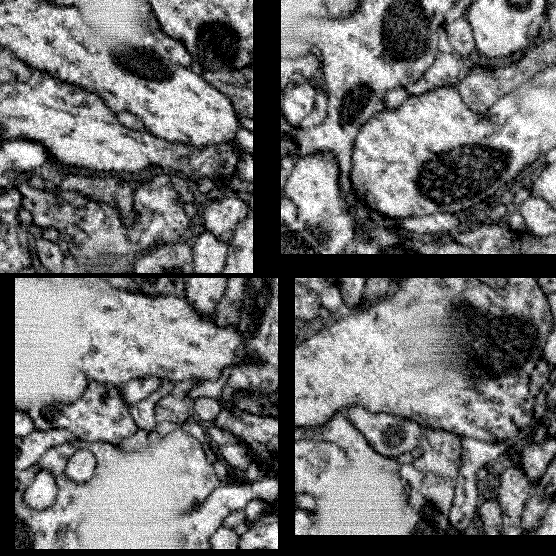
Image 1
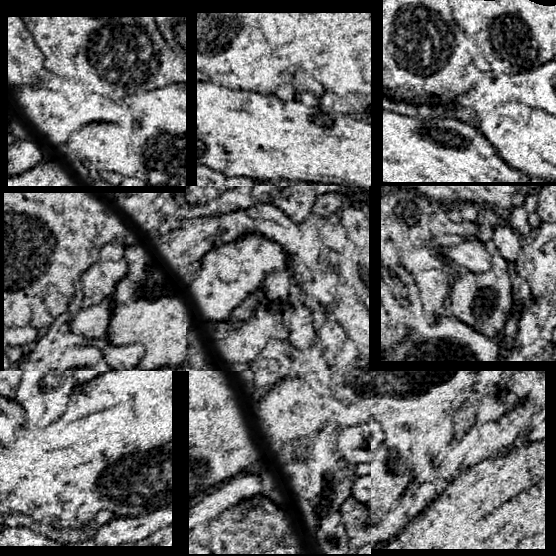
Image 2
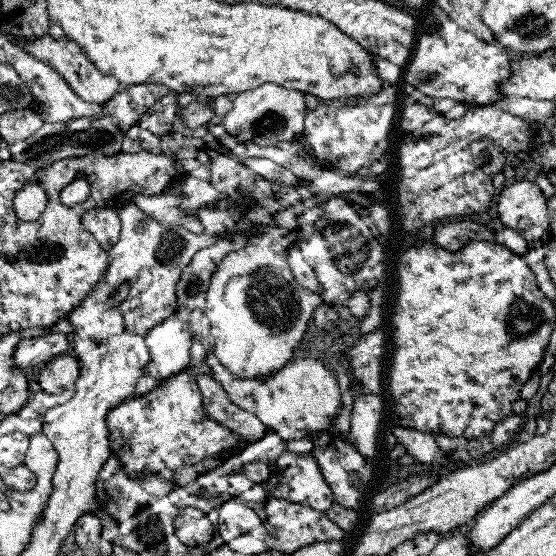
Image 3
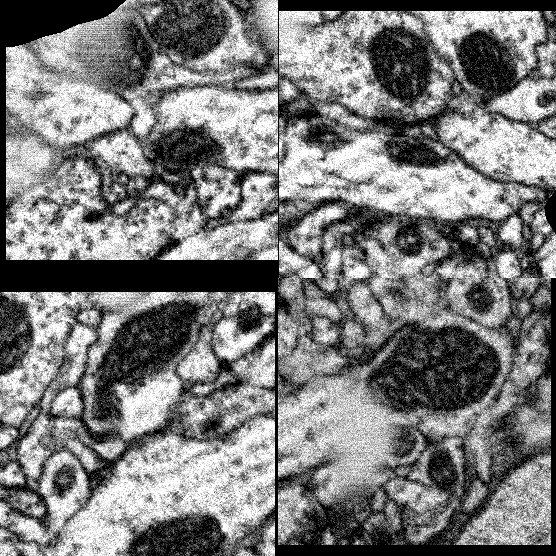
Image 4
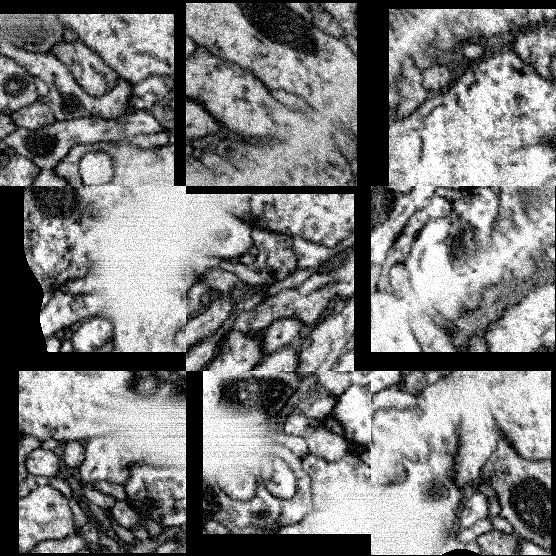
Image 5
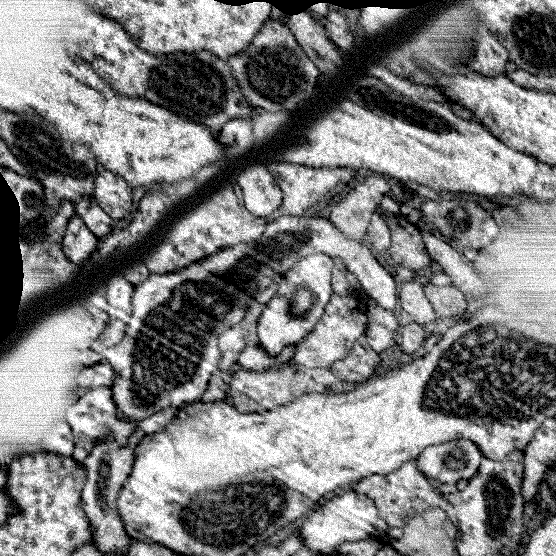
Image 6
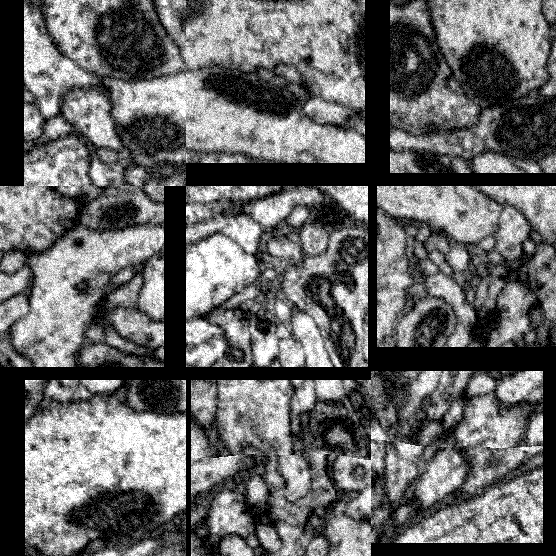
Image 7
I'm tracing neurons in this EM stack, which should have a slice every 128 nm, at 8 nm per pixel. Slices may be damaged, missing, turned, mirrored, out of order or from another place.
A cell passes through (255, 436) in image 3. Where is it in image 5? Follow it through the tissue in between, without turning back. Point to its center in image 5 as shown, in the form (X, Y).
(435, 345)

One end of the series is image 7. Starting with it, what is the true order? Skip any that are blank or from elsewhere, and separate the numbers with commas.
7, 2, 4, 6, 1, 5, 3

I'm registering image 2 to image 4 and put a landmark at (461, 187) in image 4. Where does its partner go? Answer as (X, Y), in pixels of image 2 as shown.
(472, 168)

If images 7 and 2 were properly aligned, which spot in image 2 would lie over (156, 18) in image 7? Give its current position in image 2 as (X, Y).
(151, 31)

